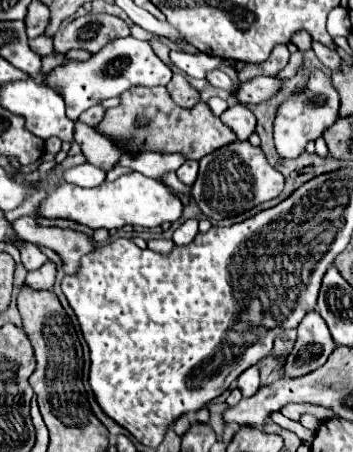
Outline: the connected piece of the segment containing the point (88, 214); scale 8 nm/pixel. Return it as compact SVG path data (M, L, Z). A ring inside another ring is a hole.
M131 172L117 178L115 182L101 182L95 188L81 188L81 186L63 182L55 190L51 190L47 198L37 206L35 216L43 216L49 220L55 220L55 218L73 220L91 230L97 230L97 228L119 230L127 224L153 228L153 226L161 226L163 222L175 222L181 218L181 212L183 212L181 200L175 198L167 186L139 172Z

